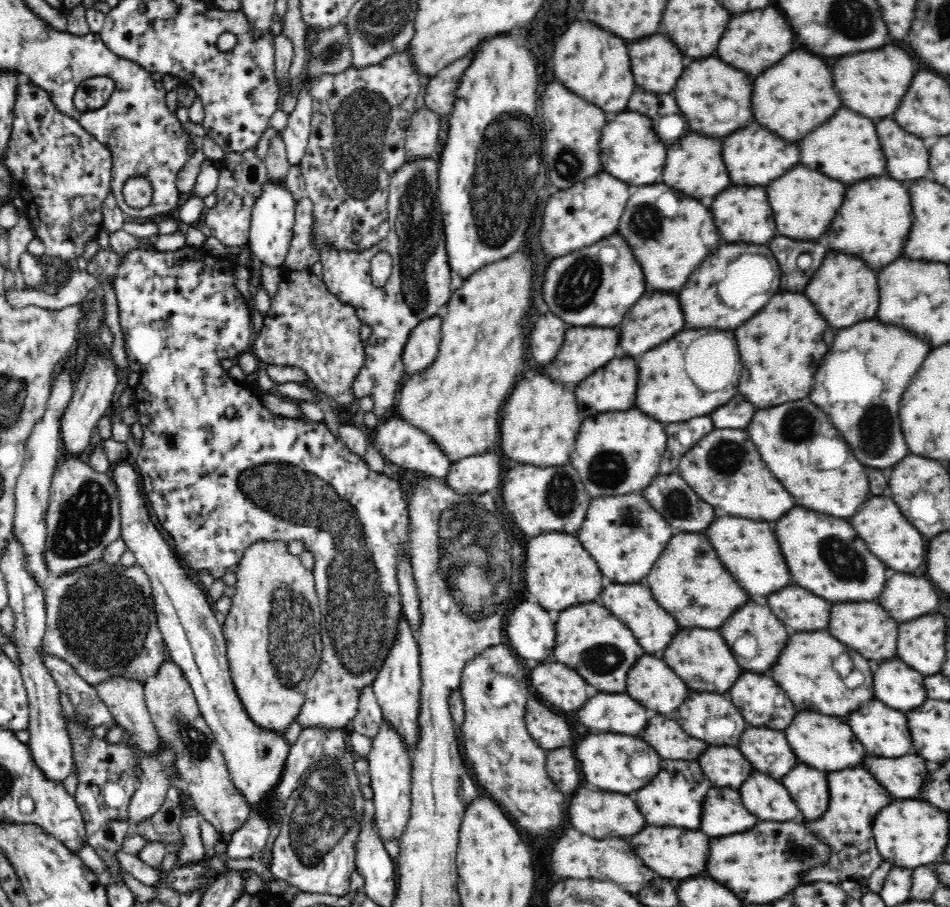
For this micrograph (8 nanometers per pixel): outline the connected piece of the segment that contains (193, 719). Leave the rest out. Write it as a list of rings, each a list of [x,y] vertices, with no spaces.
[[[170,657],[161,662],[156,674],[144,683],[145,705],[156,730],[169,752],[175,756],[174,765],[182,775],[187,790],[201,817],[212,823],[222,837],[229,837],[250,817],[242,794],[238,793],[228,776],[228,768],[211,729],[201,715],[191,684],[183,670]]]

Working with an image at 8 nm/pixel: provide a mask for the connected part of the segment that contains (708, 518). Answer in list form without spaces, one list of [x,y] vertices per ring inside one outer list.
[[[676,472],[672,474],[658,473],[652,482],[643,490],[644,497],[664,515],[666,521],[677,532],[697,531],[708,528],[714,518],[719,515],[716,508],[704,501],[696,491]]]

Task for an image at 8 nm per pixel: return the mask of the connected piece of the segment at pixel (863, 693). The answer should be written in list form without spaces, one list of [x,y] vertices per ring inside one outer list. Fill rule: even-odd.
[[[826,630],[822,632],[804,632],[794,634],[784,648],[784,658],[776,662],[776,682],[786,690],[786,694],[800,706],[802,712],[822,712],[830,716],[844,716],[858,710],[864,702],[874,700],[874,686],[872,686],[872,670],[870,662],[856,654],[856,650],[848,650],[840,640],[830,636]],[[840,656],[846,656],[854,662],[854,666],[864,674],[864,686],[844,686],[842,676],[832,668],[832,662]]]

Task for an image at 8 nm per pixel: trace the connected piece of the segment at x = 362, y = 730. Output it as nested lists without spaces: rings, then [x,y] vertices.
[[[373,685],[363,686],[359,692],[356,714],[351,720],[353,732],[372,738],[377,733],[382,719],[383,714]]]

